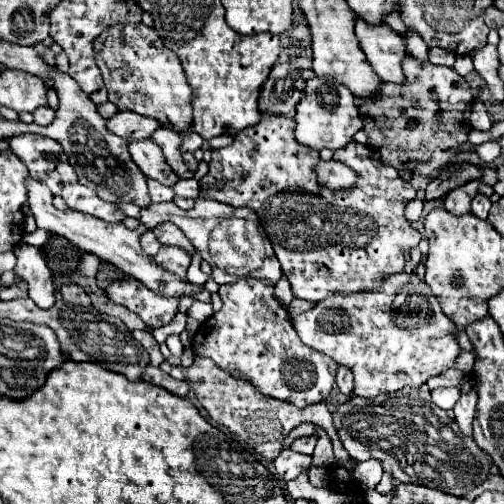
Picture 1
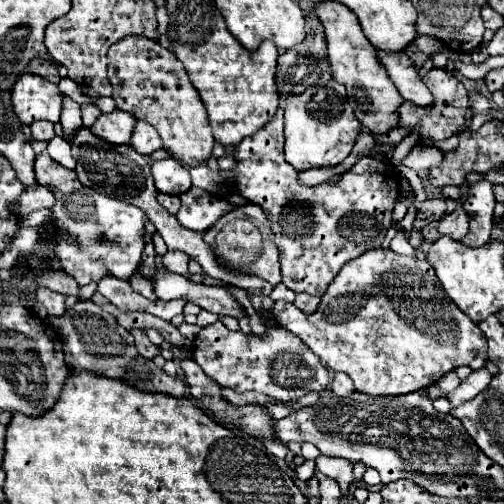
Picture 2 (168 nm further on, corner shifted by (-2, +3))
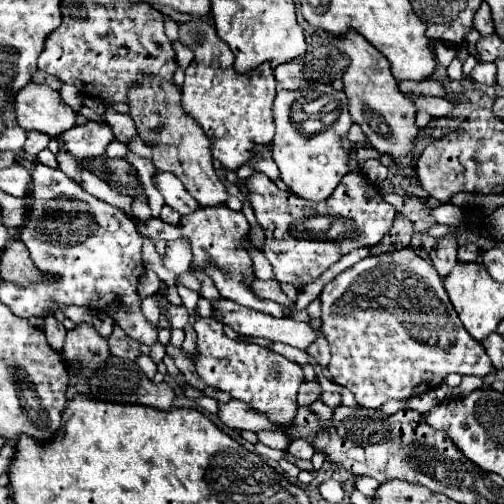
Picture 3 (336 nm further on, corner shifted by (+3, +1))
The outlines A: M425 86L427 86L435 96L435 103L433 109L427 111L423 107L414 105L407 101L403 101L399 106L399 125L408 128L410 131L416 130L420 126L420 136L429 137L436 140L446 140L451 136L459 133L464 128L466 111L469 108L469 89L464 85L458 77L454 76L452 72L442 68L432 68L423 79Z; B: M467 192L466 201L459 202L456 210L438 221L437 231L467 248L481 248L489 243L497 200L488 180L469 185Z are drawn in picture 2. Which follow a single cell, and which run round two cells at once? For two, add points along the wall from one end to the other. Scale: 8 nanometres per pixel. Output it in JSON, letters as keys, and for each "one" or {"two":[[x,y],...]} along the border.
{"A":"one","B":{"two":[[462,203],[461,206],[467,214],[468,229],[465,235],[458,240]]}}

